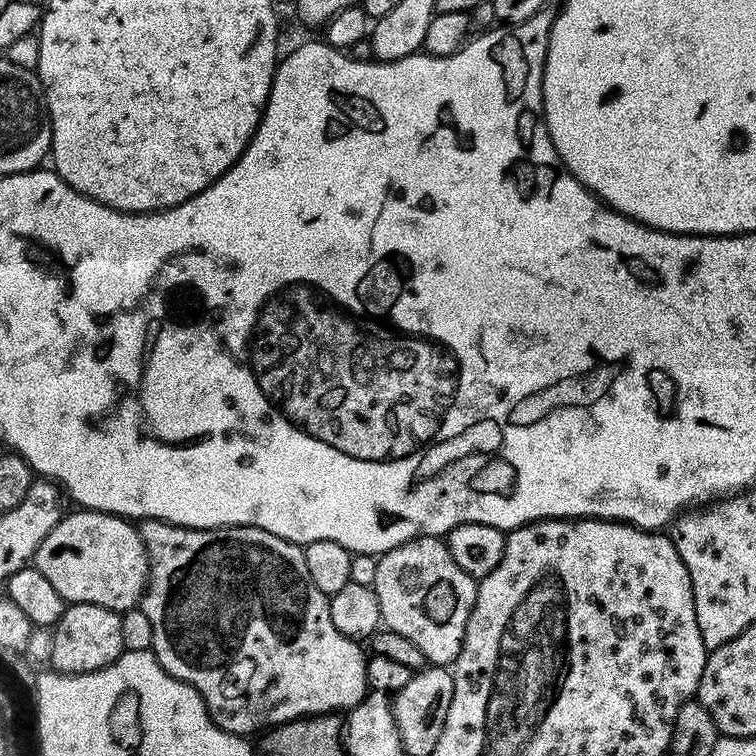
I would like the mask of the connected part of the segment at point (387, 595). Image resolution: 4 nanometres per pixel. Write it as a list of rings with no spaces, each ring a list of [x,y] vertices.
[[[415,536],[376,561],[372,588],[378,594],[383,627],[410,638],[432,666],[451,666],[462,648],[466,622],[476,597],[477,577],[466,574],[439,536]]]

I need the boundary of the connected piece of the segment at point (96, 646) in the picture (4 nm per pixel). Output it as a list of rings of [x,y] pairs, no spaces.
[[[68,604],[50,635],[52,649],[48,656],[52,659],[51,667],[68,676],[109,668],[125,652],[122,642],[122,615],[106,606]]]

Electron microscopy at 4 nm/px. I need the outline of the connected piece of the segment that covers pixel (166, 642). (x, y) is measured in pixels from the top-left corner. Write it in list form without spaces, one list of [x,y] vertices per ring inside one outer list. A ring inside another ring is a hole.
[[[141,520],[138,527],[148,555],[148,587],[142,607],[146,618],[150,618],[150,623],[154,626],[154,642],[150,651],[156,655],[156,661],[174,678],[186,682],[200,693],[204,705],[212,715],[212,720],[221,730],[248,738],[251,737],[251,732],[263,733],[291,720],[343,713],[345,710],[358,707],[364,697],[369,695],[369,657],[364,656],[363,650],[360,649],[363,648],[361,641],[346,638],[346,634],[341,634],[335,628],[334,622],[330,622],[328,605],[330,597],[322,590],[318,590],[314,582],[310,582],[310,570],[306,570],[306,558],[301,545],[286,538],[278,538],[278,534],[270,534],[270,530],[262,530],[254,526],[183,528],[177,524],[167,524],[165,520]]]

